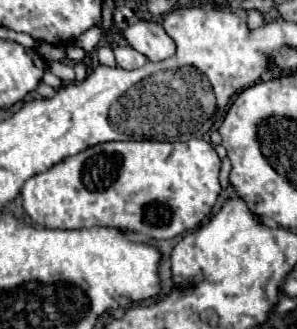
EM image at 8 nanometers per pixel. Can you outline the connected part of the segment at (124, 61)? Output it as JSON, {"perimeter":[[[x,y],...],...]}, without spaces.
{"perimeter":[[[130,45],[116,47],[114,55],[116,55],[116,65],[122,67],[122,69],[138,69],[138,67],[142,67],[148,61],[142,53],[132,49]]]}

